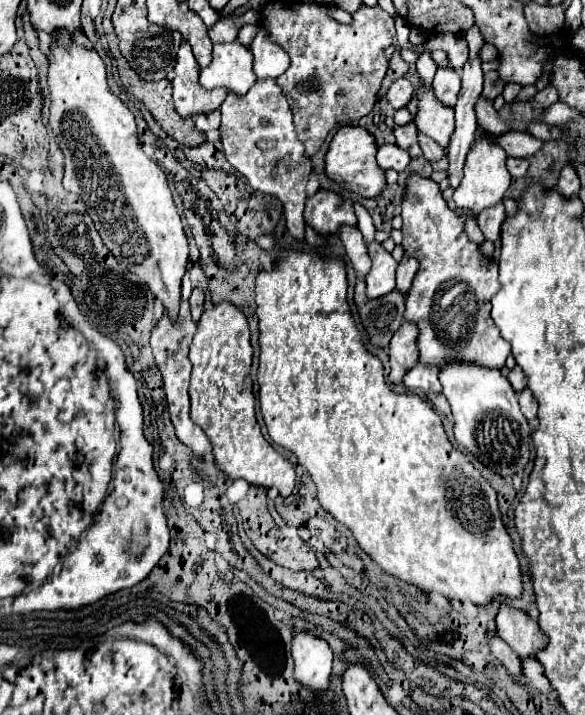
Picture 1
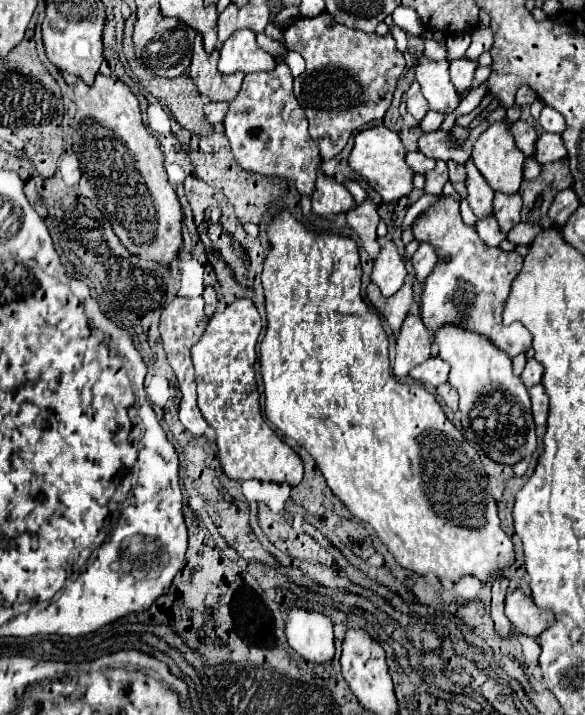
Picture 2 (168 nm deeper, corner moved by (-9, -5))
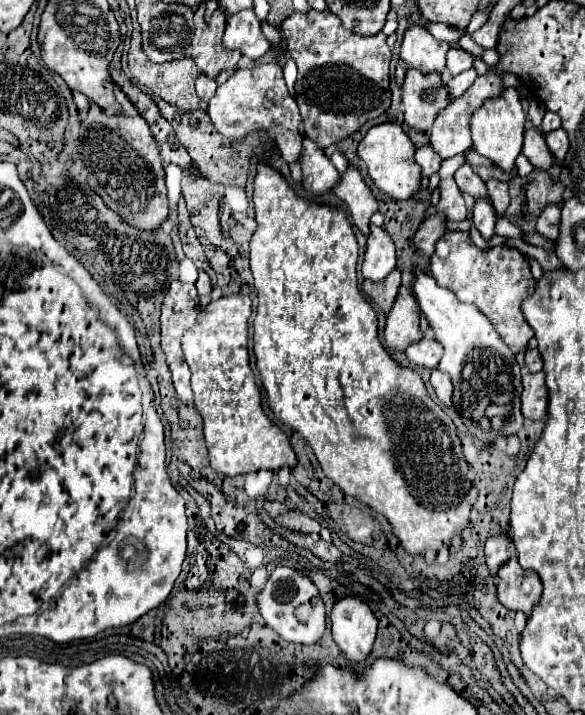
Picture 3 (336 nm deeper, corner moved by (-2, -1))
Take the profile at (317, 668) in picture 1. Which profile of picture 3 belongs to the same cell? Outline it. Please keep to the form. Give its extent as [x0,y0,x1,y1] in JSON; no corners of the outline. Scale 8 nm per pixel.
[257,567,325,645]

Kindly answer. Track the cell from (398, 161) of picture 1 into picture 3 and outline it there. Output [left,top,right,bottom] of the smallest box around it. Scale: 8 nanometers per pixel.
[415,145,443,177]

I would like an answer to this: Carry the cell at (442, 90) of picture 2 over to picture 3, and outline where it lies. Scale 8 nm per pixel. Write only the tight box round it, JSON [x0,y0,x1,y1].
[401,25,449,75]

